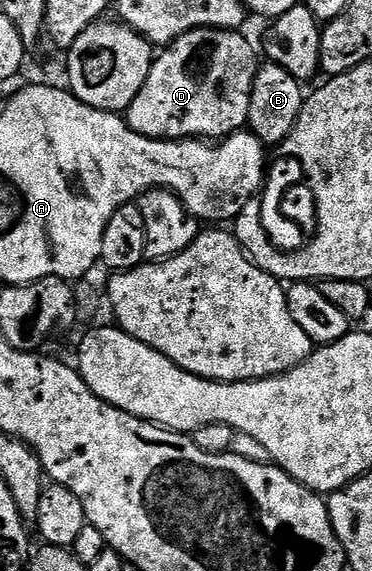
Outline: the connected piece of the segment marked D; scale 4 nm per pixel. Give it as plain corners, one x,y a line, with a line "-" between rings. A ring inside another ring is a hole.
196,27
158,52
149,77
125,112
127,124
150,139
222,141
247,127
249,97
261,66
257,47
238,30

